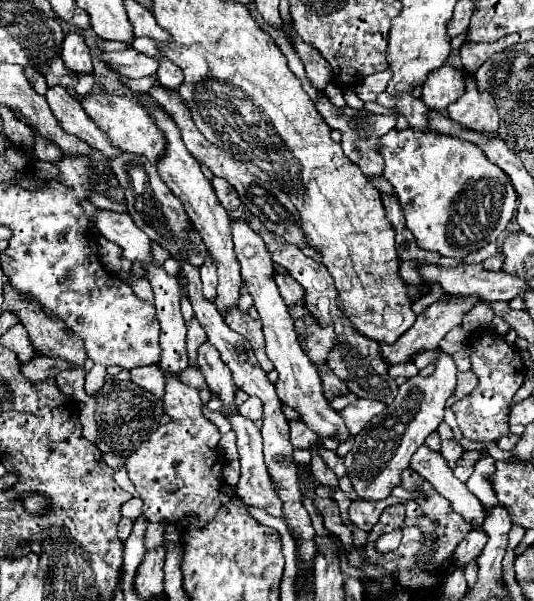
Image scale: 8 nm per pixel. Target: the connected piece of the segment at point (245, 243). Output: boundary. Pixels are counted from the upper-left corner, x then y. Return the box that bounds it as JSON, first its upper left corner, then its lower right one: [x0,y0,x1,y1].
[230,219,350,441]

